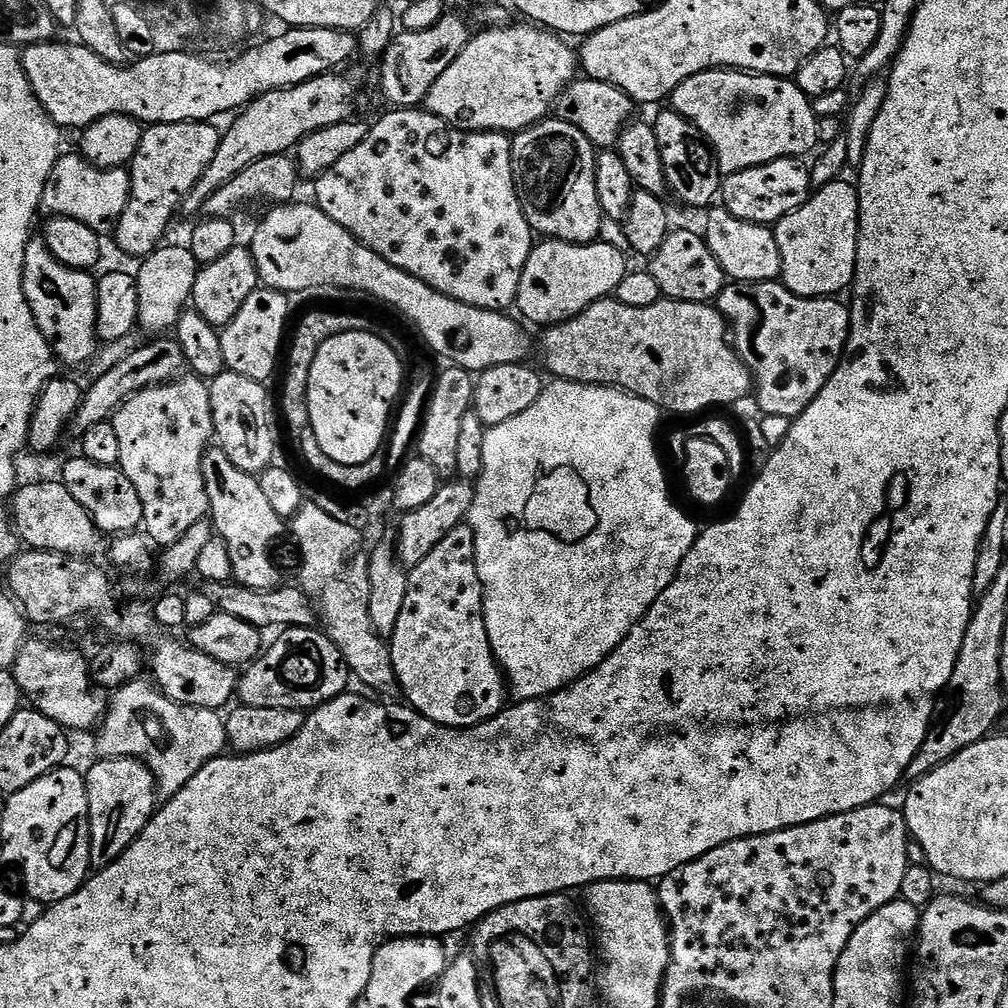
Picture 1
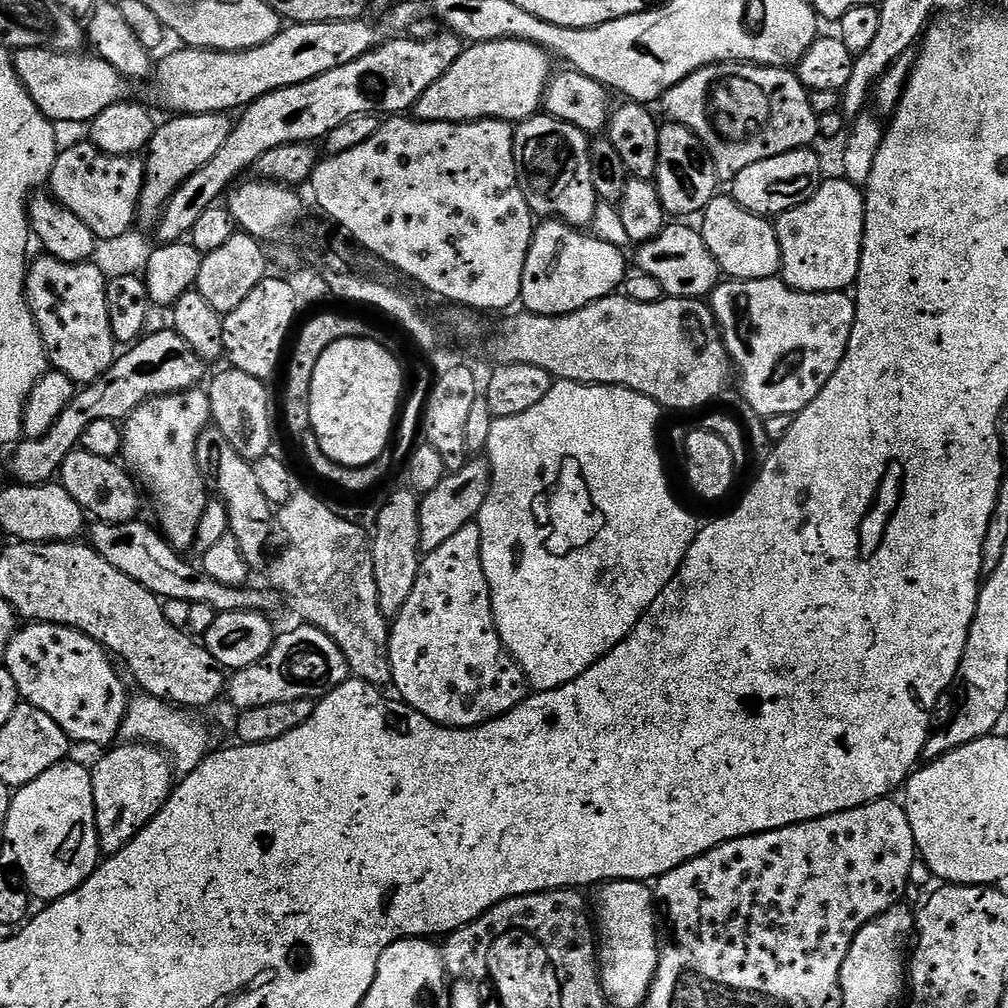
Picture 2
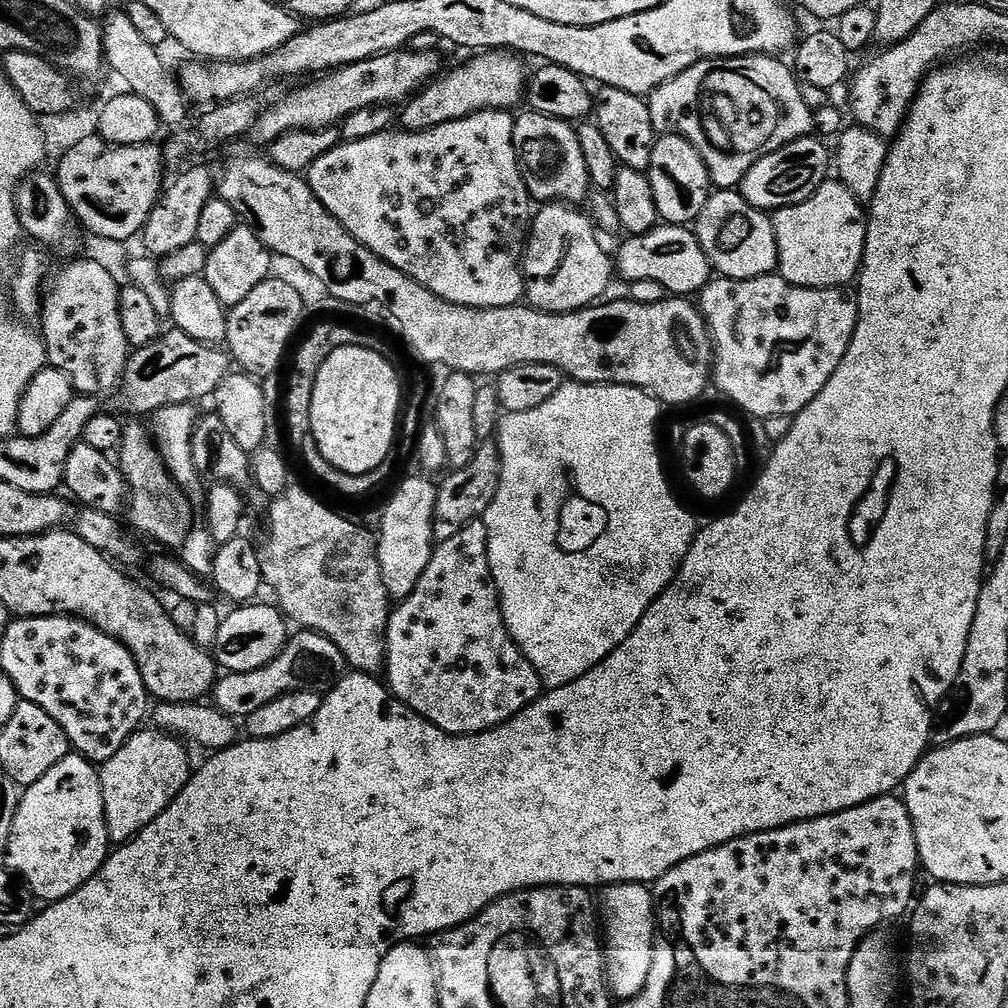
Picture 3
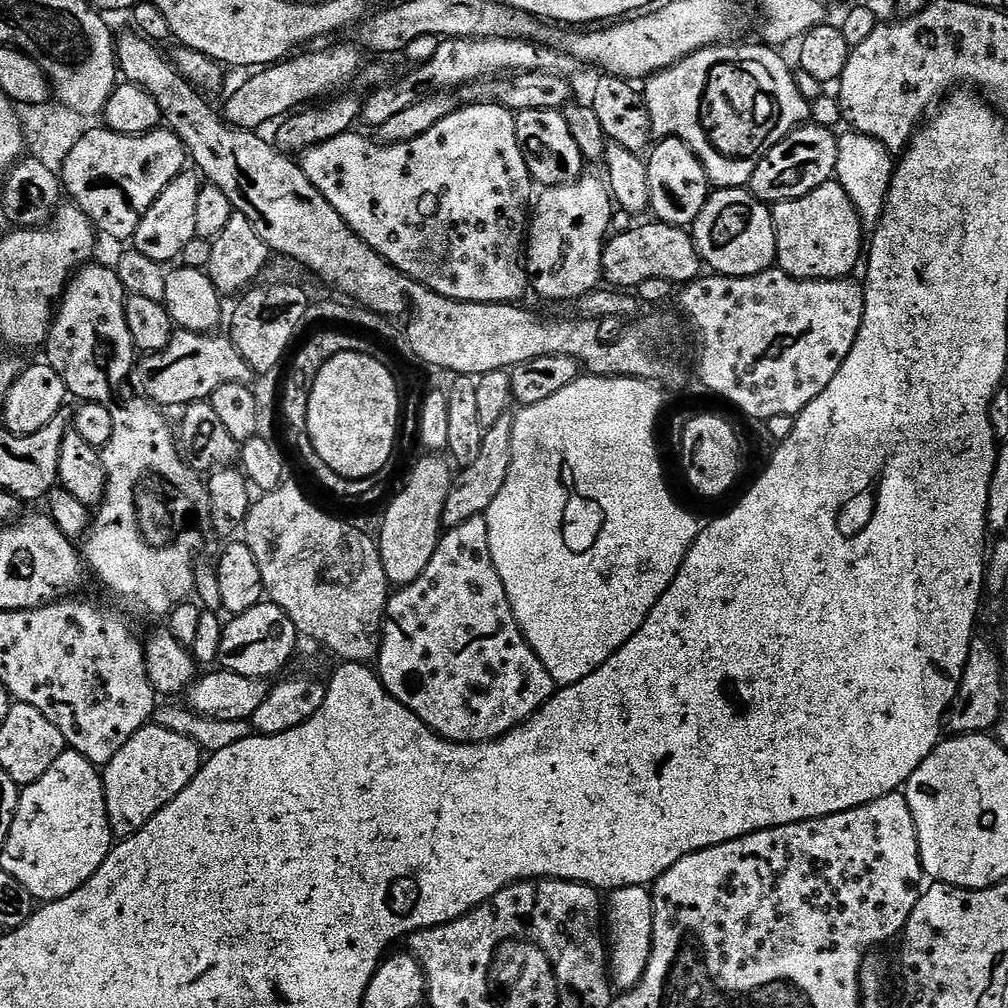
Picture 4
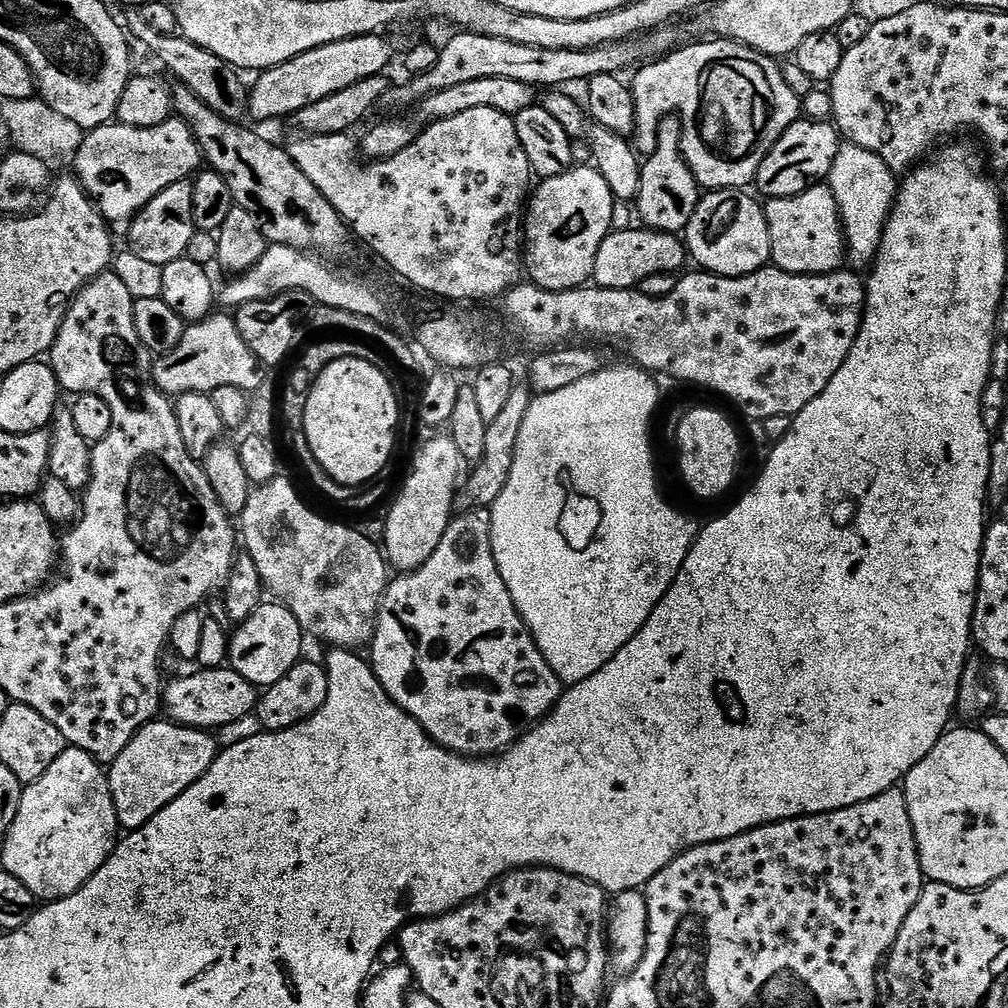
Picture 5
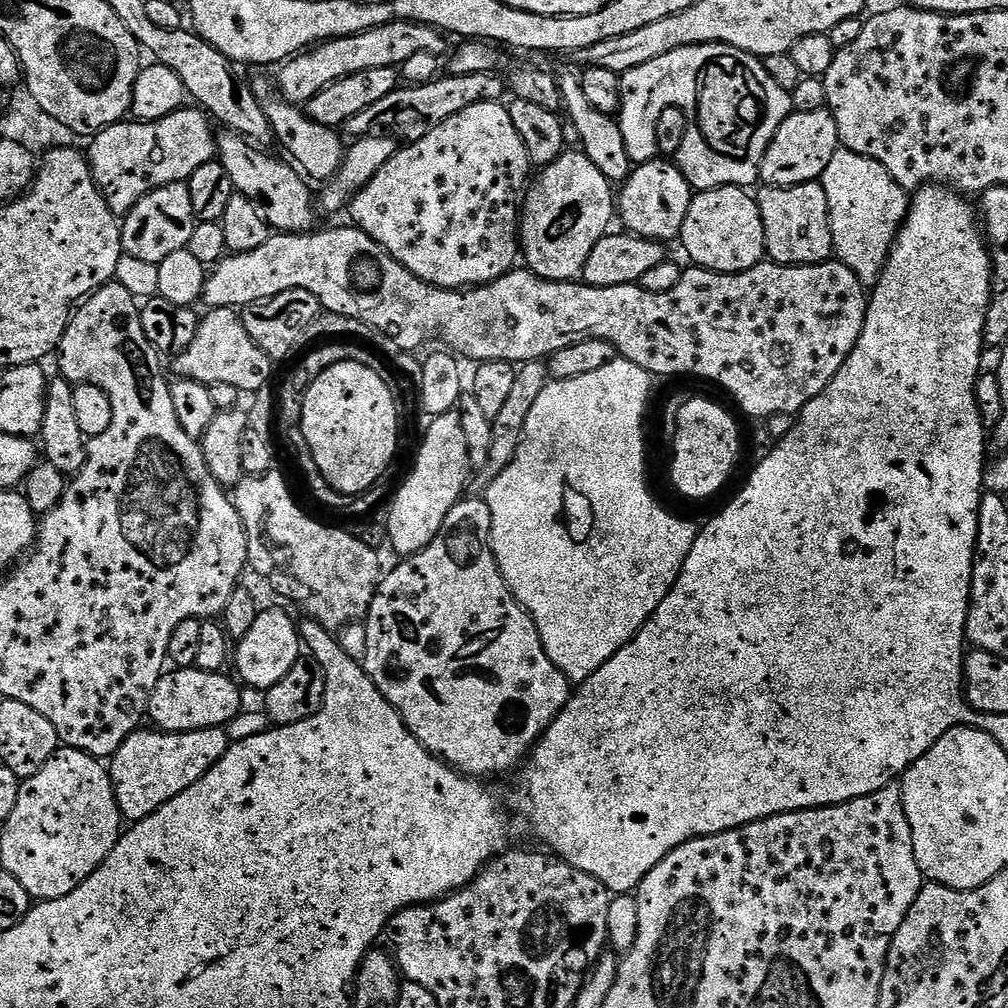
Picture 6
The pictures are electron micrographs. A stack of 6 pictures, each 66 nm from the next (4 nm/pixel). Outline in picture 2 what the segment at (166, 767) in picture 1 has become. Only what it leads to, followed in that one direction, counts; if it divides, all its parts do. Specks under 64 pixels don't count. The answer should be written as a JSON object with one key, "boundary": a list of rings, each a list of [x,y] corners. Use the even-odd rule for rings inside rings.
{"boundary":[[[147,694],[139,695],[133,695],[129,699],[128,712],[124,715],[120,727],[120,736],[125,741],[146,744],[163,752],[177,773],[192,772],[210,755],[210,749],[213,747],[207,726],[191,720],[187,711],[166,704],[163,700]]]}

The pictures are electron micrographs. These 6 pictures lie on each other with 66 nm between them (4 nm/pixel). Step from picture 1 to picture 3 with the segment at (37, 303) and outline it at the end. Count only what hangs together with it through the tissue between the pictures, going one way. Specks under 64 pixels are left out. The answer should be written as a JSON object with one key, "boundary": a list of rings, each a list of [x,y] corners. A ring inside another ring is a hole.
{"boundary":[[[83,263],[68,264],[57,276],[55,273],[51,277],[42,296],[38,331],[44,342],[47,363],[70,377],[79,395],[100,398],[103,392],[121,383],[130,349],[118,314],[117,277],[102,266]]]}

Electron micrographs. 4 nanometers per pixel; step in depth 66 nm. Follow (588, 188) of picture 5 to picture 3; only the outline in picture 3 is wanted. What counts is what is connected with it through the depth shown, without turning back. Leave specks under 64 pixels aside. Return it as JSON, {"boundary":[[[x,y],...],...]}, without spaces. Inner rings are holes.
{"boundary":[[[548,202],[535,213],[530,221],[530,231],[526,237],[526,247],[522,257],[524,274],[524,294],[527,303],[539,312],[576,312],[580,308],[595,305],[608,288],[612,276],[614,280],[614,260],[604,253],[602,245],[596,241],[592,224],[575,207],[563,202]]]}

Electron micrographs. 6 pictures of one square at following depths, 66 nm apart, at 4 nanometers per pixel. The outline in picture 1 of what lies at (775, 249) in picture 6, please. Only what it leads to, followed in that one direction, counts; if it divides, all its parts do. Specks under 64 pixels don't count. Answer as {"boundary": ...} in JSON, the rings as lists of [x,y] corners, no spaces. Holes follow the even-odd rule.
{"boundary":[[[841,178],[818,188],[797,212],[786,214],[774,226],[782,258],[780,276],[784,287],[796,296],[836,298],[851,289],[856,279],[860,237],[860,193]]]}

